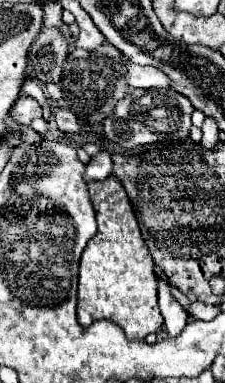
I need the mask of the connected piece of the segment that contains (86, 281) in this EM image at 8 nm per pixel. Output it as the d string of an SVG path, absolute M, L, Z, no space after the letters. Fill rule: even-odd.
M115 177L91 181L89 195L97 215L97 235L87 243L78 274L77 319L83 327L95 319L115 321L127 339L145 339L149 333L161 329L161 313L157 307L157 277L155 263L141 237L137 219L125 189Z

